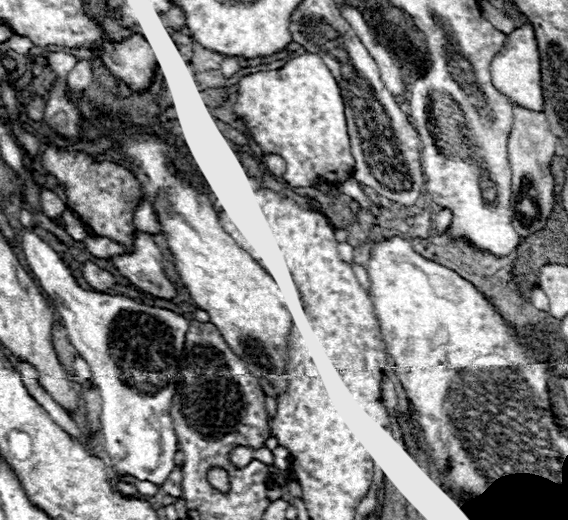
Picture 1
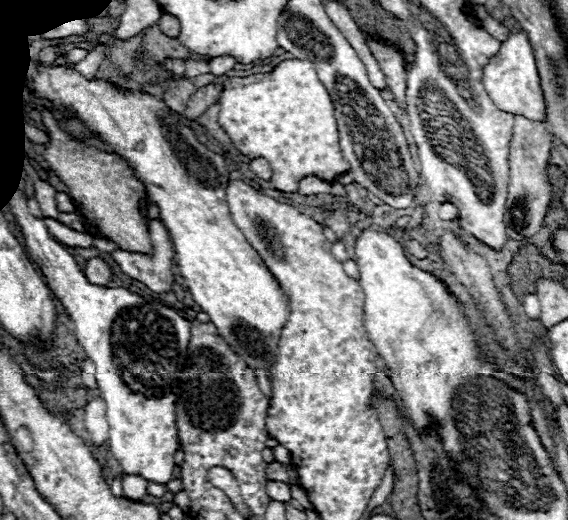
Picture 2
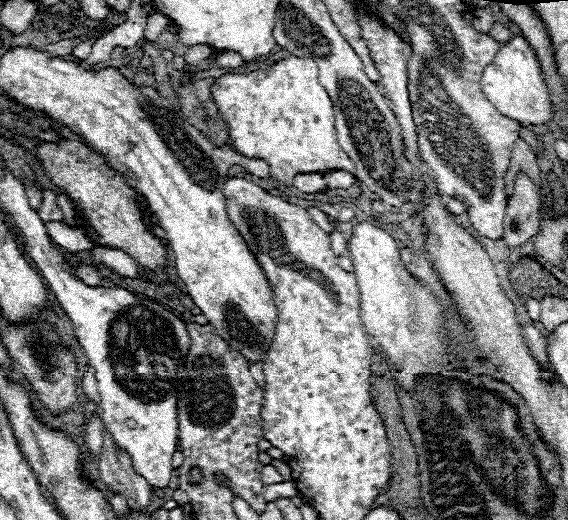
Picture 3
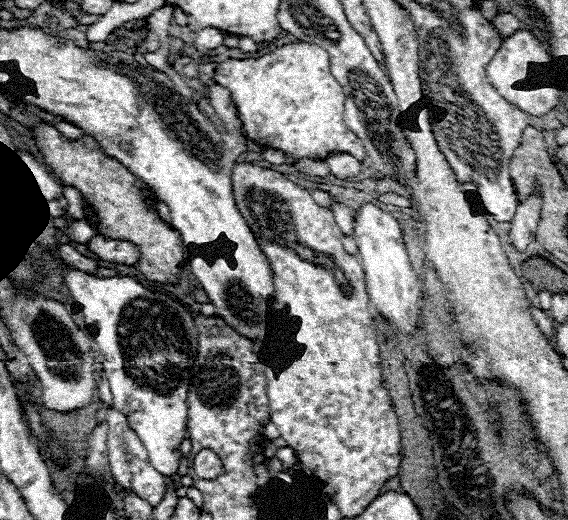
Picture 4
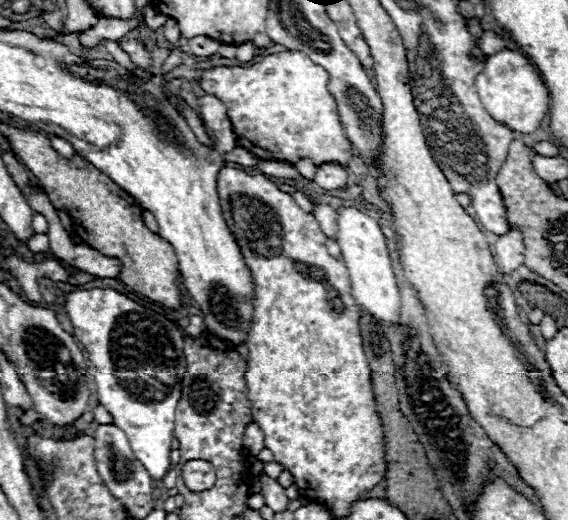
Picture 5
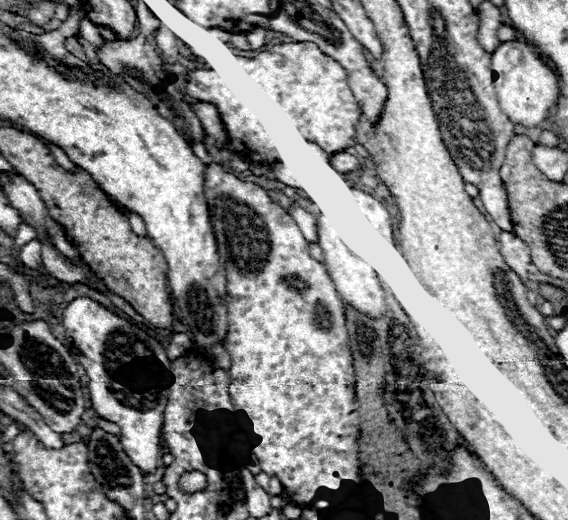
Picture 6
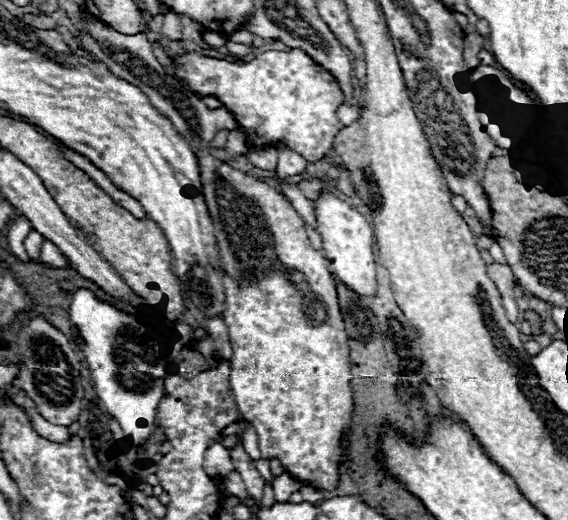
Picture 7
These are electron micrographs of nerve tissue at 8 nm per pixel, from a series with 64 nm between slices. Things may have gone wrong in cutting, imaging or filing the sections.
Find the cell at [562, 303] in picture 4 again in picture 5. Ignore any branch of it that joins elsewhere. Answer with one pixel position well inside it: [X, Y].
[548, 327]

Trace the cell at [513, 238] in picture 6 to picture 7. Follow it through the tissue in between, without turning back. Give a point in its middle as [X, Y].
[502, 276]

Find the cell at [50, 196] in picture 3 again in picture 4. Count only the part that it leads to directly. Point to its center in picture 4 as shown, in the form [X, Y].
[55, 208]

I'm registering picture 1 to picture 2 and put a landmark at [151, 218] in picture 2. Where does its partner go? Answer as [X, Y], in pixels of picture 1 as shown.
[140, 225]

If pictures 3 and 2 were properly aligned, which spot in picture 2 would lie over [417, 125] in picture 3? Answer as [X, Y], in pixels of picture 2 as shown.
[417, 125]

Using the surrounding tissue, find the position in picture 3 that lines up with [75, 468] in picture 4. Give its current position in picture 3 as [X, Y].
[64, 479]

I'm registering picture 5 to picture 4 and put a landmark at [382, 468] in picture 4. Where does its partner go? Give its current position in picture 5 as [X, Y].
[371, 480]

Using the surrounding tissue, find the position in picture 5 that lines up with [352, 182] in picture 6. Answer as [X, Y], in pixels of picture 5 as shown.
[340, 193]

